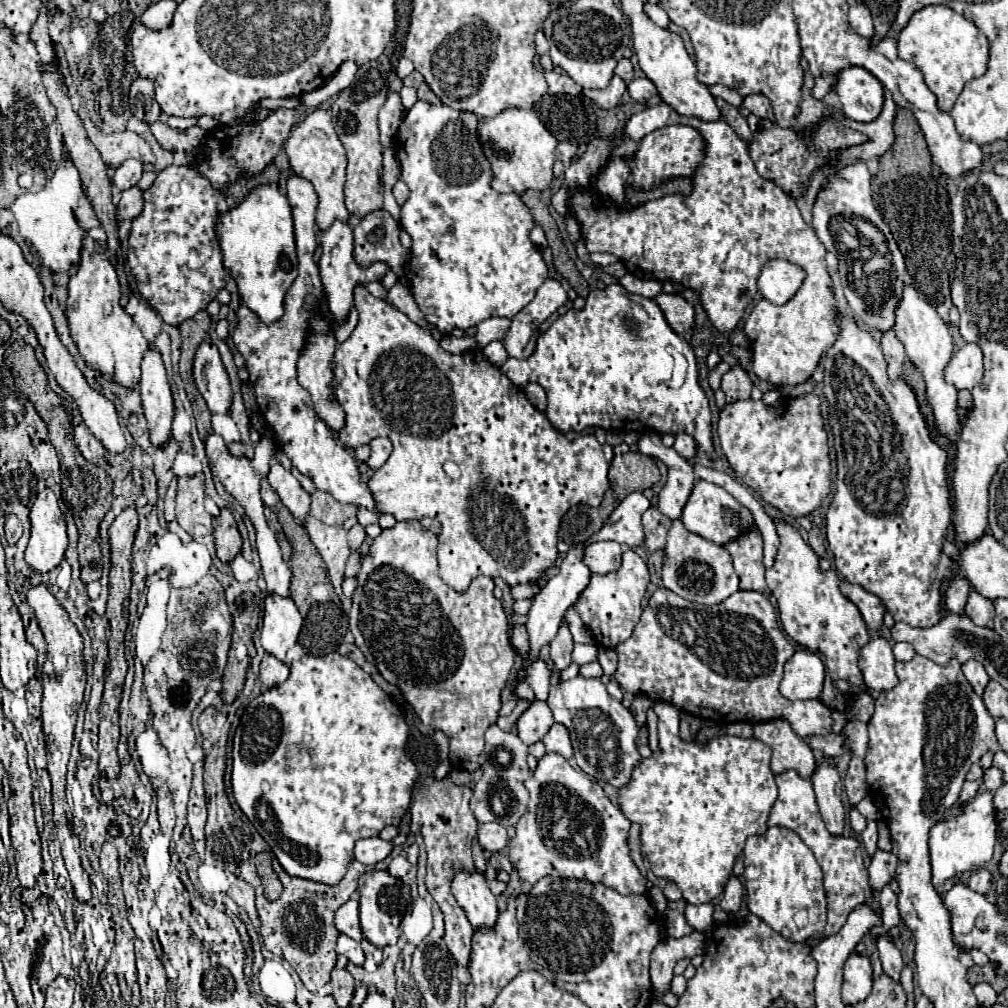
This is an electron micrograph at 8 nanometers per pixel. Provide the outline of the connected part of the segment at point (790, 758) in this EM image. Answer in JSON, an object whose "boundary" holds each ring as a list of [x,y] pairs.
{"boundary":[[[776,718],[770,722],[754,724],[754,738],[772,748],[772,772],[780,774],[784,770],[796,770],[802,778],[810,778],[816,760],[810,744],[794,734],[790,722]]]}

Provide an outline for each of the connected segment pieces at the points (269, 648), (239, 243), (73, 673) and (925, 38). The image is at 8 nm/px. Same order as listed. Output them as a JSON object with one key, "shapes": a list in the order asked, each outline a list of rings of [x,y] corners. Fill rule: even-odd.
{"shapes":[[[[268,594],[264,600],[262,646],[268,654],[286,664],[286,652],[296,644],[302,616],[290,598]]],[[[260,184],[252,188],[236,206],[220,214],[216,222],[216,238],[224,254],[224,266],[238,284],[242,302],[272,324],[282,314],[282,300],[298,274],[292,208],[278,184]]],[[[38,584],[28,590],[26,600],[30,608],[34,610],[40,630],[48,642],[48,658],[42,668],[42,684],[44,684],[44,696],[42,696],[42,730],[46,738],[46,750],[48,750],[48,772],[52,778],[52,804],[54,804],[54,826],[56,826],[56,838],[62,846],[62,856],[66,862],[66,870],[70,874],[74,894],[80,902],[88,902],[92,898],[90,892],[90,878],[86,870],[82,868],[80,860],[80,840],[74,838],[70,820],[68,820],[68,804],[66,804],[66,764],[70,756],[70,746],[74,740],[74,726],[76,726],[76,710],[82,704],[84,698],[84,686],[86,686],[86,670],[84,670],[84,640],[70,620],[64,606],[56,600],[48,584]]],[[[926,6],[926,8],[918,10],[910,18],[906,28],[898,34],[898,56],[902,60],[914,62],[920,68],[920,72],[924,74],[926,86],[938,98],[938,108],[942,112],[950,112],[956,98],[960,96],[964,84],[986,72],[986,68],[988,68],[988,38],[972,22],[968,22],[964,16],[956,14],[952,8],[948,8],[948,6]]]]}

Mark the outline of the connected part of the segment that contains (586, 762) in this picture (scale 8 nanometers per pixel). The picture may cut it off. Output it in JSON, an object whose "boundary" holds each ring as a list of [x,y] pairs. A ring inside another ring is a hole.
{"boundary":[[[578,674],[576,678],[556,684],[554,690],[550,690],[548,706],[554,720],[568,728],[580,770],[614,788],[628,784],[632,768],[640,762],[640,754],[636,750],[638,726],[632,712],[608,694],[606,684],[600,678],[582,678],[582,674]]]}

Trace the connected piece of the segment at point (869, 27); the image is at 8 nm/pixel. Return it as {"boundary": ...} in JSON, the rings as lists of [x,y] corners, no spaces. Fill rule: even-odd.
{"boundary":[[[862,4],[850,6],[848,20],[850,20],[850,26],[856,34],[860,34],[860,36],[872,36],[874,34],[874,20],[872,20],[868,6],[862,6]]]}

